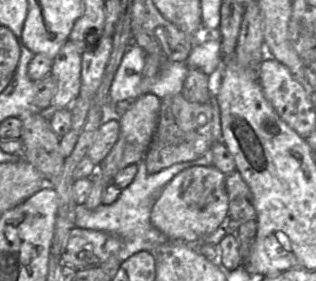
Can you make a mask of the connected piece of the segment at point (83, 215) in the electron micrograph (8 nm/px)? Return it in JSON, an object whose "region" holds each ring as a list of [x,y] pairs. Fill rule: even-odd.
{"region":[[[210,149],[198,159],[176,163],[155,173],[149,173],[144,160],[141,160],[137,163],[138,171],[134,180],[129,186],[121,190],[114,203],[110,205],[101,204],[93,210],[87,209],[84,205],[76,205],[75,227],[102,231],[118,237],[124,242],[133,241],[140,244],[144,251],[155,251],[157,247],[170,242],[169,237],[156,229],[150,220],[152,207],[161,191],[179,172],[192,166],[212,165]]]}

